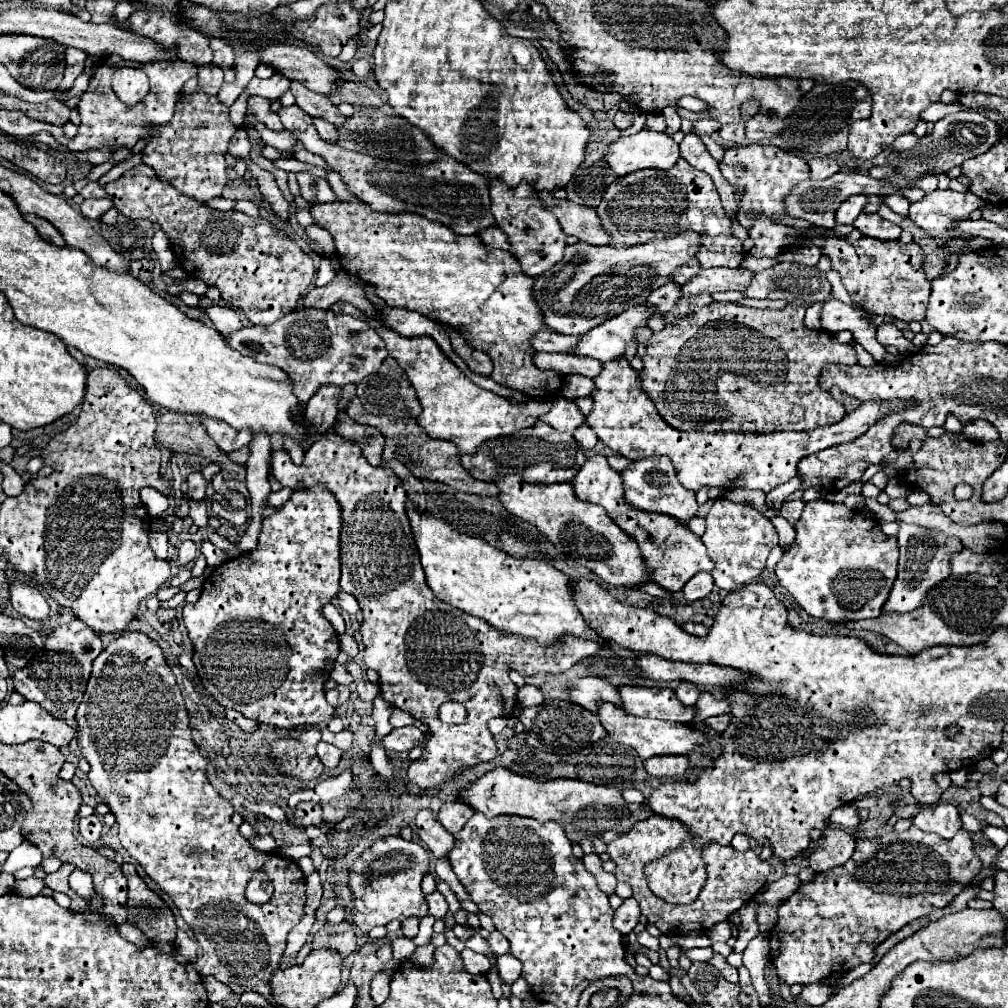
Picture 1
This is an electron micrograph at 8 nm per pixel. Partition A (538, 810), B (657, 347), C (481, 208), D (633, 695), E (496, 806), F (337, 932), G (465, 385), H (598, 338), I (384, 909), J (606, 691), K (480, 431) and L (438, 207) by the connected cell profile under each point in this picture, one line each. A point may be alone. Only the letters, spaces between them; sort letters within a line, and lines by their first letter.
A E
B
C L
D
F
G K
H
I
J

